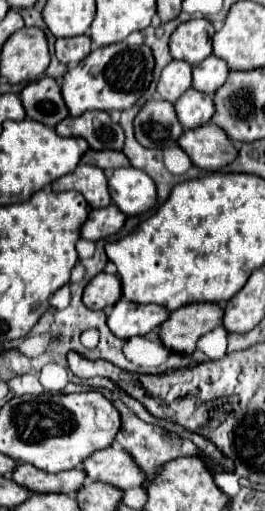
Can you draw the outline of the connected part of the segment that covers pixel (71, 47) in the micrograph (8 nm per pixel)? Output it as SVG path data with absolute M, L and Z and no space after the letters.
M78 35L78 37L68 37L68 39L58 39L56 41L56 57L60 63L80 63L88 53L92 51L92 41L88 35Z

